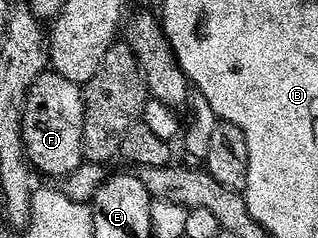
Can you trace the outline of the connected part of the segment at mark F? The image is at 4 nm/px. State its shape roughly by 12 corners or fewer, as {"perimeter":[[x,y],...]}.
{"perimeter":[[46,69],[22,113],[24,154],[63,177],[85,162],[81,84]]}

